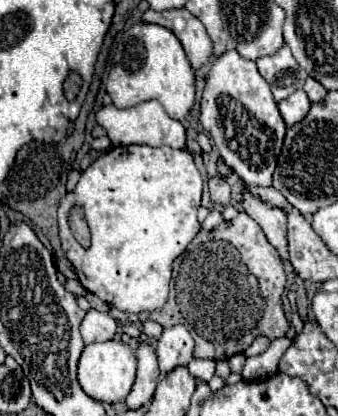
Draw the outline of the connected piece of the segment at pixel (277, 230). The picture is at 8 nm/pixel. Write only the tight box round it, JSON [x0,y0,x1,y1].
[242,190,288,258]

